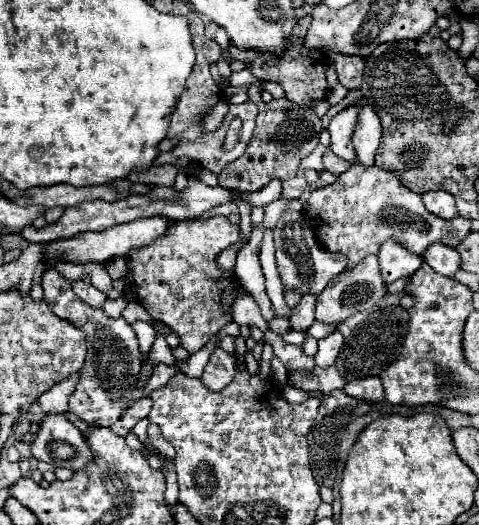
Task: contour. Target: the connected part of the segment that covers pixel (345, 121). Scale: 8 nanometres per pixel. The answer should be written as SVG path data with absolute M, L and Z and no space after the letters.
M361 104L347 106L337 116L333 116L333 120L327 128L331 134L331 152L335 152L339 158L343 158L351 164L355 164L355 160L357 160L353 144L351 144L351 136L353 136L355 124L359 122L359 108L361 108Z

